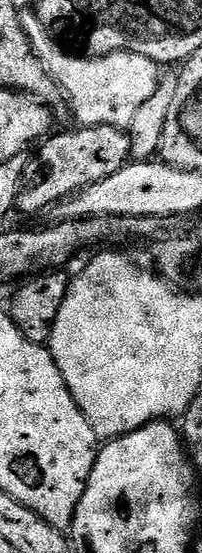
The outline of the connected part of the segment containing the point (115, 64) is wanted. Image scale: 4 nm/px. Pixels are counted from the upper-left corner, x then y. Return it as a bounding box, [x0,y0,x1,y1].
[24,16,160,127]

